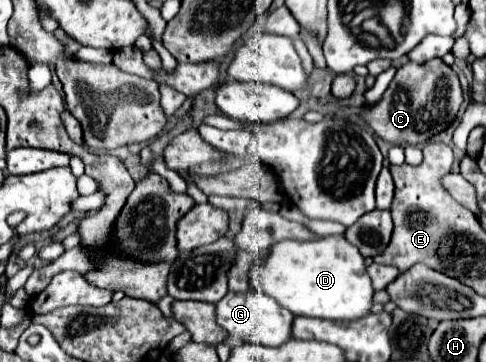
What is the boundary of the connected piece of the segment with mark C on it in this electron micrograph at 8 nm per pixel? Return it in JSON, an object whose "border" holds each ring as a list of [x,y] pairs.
{"border":[[[433,58],[423,64],[405,62],[397,70],[381,102],[367,108],[363,118],[379,138],[391,144],[423,144],[457,118],[461,104],[463,90],[457,74],[441,58]]]}

